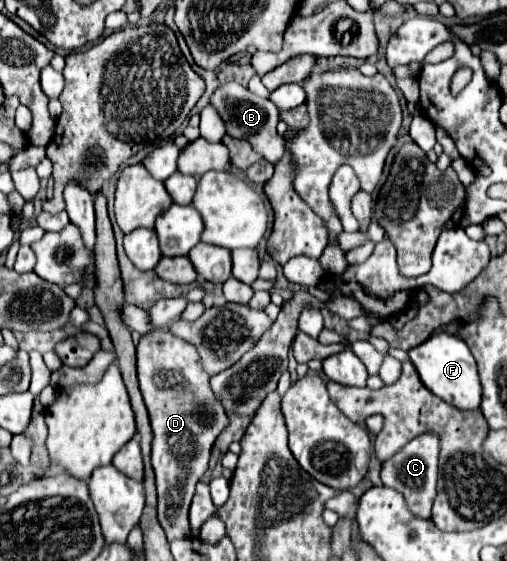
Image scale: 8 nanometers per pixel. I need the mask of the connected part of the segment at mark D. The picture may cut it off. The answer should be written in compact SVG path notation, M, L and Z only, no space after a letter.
M152 331L140 337L136 357L140 391L154 431L152 467L158 487L158 519L168 539L182 539L190 535L188 509L194 487L208 469L210 449L228 417L220 401L210 393L210 375L202 373L200 357L190 343L168 331Z

